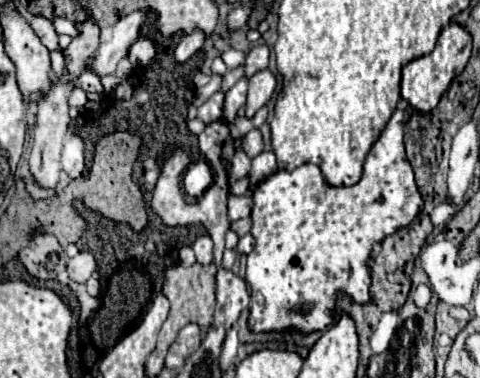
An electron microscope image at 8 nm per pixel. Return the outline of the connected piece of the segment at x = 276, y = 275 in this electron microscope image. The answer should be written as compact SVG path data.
M402 101L370 149L364 161L362 179L354 187L330 187L314 165L302 165L294 171L276 171L256 187L252 195L252 237L256 239L256 245L246 263L246 283L252 299L248 317L250 331L300 331L308 335L334 323L334 303L340 293L360 305L372 301L368 261L374 243L380 243L386 235L410 225L424 205L414 183L412 165L404 153L404 119L406 103Z

